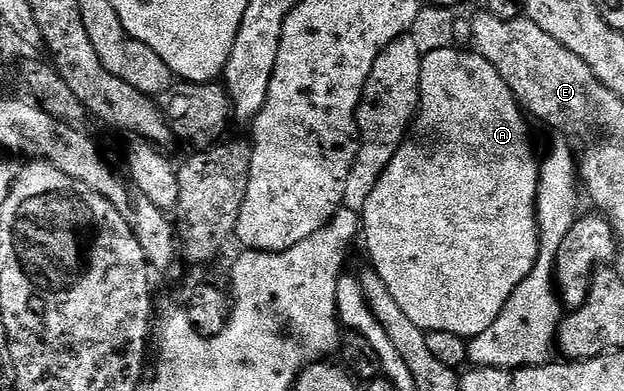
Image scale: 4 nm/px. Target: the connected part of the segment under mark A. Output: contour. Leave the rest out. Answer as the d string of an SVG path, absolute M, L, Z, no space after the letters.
M459 47L434 50L423 59L420 75L420 97L417 116L413 128L403 145L393 155L392 161L377 179L372 194L369 195L361 212L361 237L367 240L367 253L371 256L370 268L381 275L381 283L389 287L389 295L405 311L412 323L417 323L427 333L433 331L453 331L453 335L470 339L481 335L493 324L504 307L509 295L532 269L538 255L538 219L536 201L538 199L540 162L535 162L535 153L531 150L531 133L527 130L528 118L516 101L513 91L501 79L501 75L477 51L462 53Z

